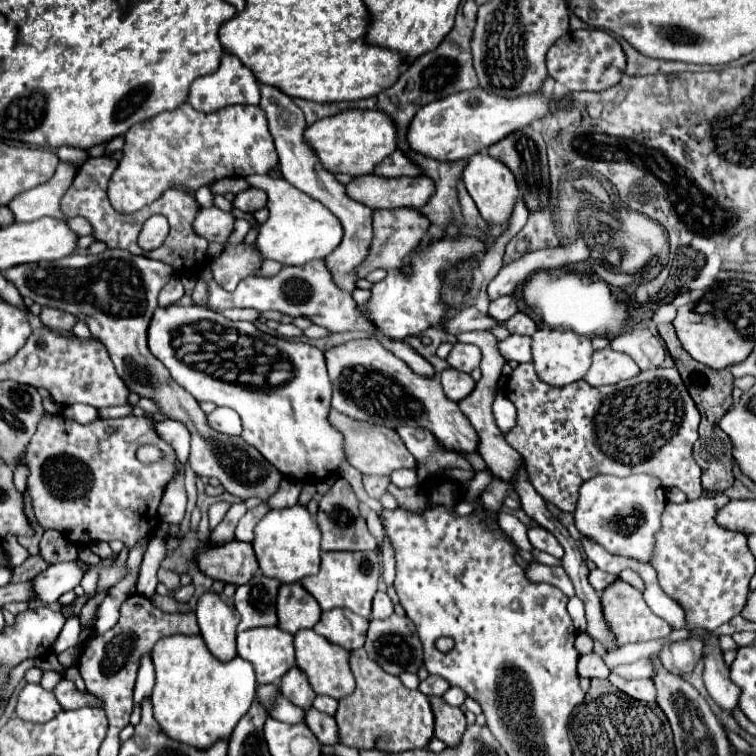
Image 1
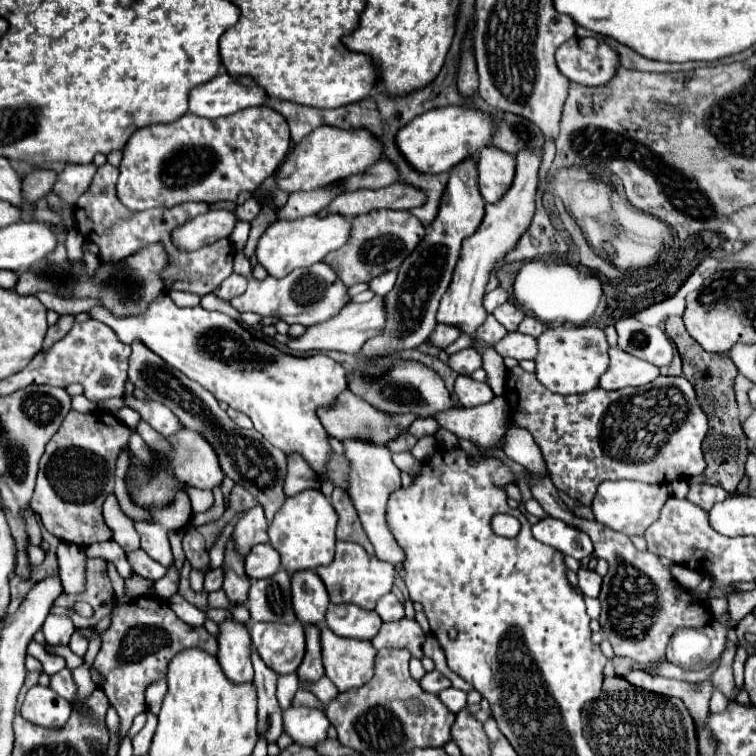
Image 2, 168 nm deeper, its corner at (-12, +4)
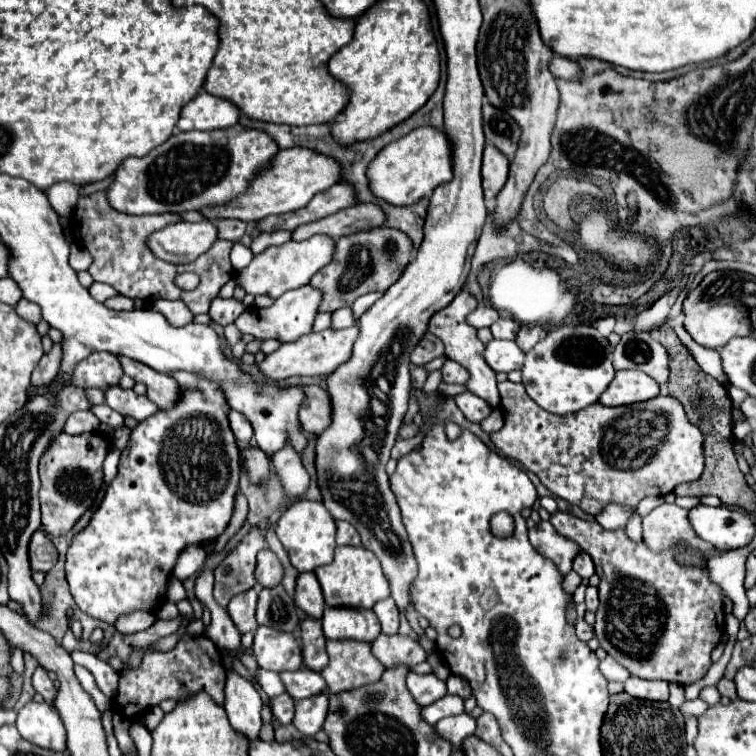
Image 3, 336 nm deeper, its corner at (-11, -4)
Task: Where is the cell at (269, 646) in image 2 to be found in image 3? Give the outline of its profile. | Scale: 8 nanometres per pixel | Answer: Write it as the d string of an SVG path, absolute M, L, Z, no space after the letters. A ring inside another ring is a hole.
M259 627L253 641L253 657L267 671L295 671L301 667L301 649L293 633L283 633L271 627Z

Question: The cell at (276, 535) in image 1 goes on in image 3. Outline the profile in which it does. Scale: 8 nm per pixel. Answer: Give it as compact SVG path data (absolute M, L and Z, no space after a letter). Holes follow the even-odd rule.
M295 501L277 521L275 533L279 541L283 543L283 549L289 553L289 559L293 567L303 573L303 571L313 571L319 565L327 565L333 561L333 549L337 547L335 543L335 519L331 513L325 509L323 503L315 501Z

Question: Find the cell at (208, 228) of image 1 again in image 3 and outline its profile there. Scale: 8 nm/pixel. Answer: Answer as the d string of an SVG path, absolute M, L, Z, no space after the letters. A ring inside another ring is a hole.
M177 221L151 233L147 237L147 247L155 253L155 257L167 263L191 263L215 241L215 225L211 221Z

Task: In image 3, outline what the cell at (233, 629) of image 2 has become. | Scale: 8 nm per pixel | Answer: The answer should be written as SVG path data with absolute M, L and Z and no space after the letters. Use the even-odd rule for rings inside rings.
M237 673L227 675L225 711L231 727L249 743L259 739L261 731L261 697L255 687Z

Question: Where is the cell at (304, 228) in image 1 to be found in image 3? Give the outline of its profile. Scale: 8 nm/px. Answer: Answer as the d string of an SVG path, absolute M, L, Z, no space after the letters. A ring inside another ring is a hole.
M315 235L307 241L287 241L279 247L269 247L261 255L255 255L253 261L237 273L237 285L245 289L245 293L257 297L257 295L269 295L271 299L281 297L285 291L299 289L309 283L309 279L331 261L331 253L335 247L335 239L325 235Z

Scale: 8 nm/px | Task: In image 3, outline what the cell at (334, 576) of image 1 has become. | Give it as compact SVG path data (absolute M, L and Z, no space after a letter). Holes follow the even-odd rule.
M337 547L335 559L329 565L321 565L319 569L315 569L315 575L321 583L325 603L329 607L371 609L377 601L389 597L389 585L387 585L387 577L381 571L381 563L365 547ZM329 601L335 601L335 603L329 603Z

